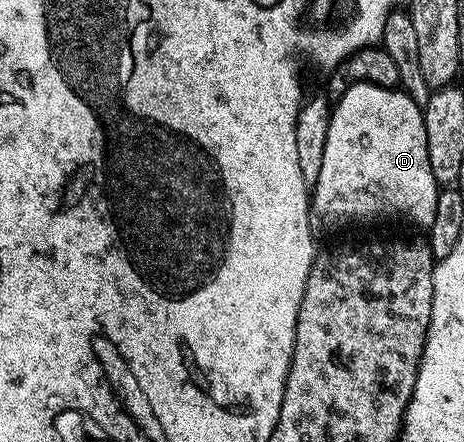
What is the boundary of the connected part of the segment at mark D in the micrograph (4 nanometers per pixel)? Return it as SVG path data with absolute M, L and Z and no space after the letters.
M350 82L329 112L323 166L319 168L319 177L311 184L312 218L318 224L326 223L329 227L336 223L406 219L421 229L428 229L431 221L435 221L438 190L435 173L431 173L431 157L427 157L427 125L422 104L411 101L409 94L397 87Z

